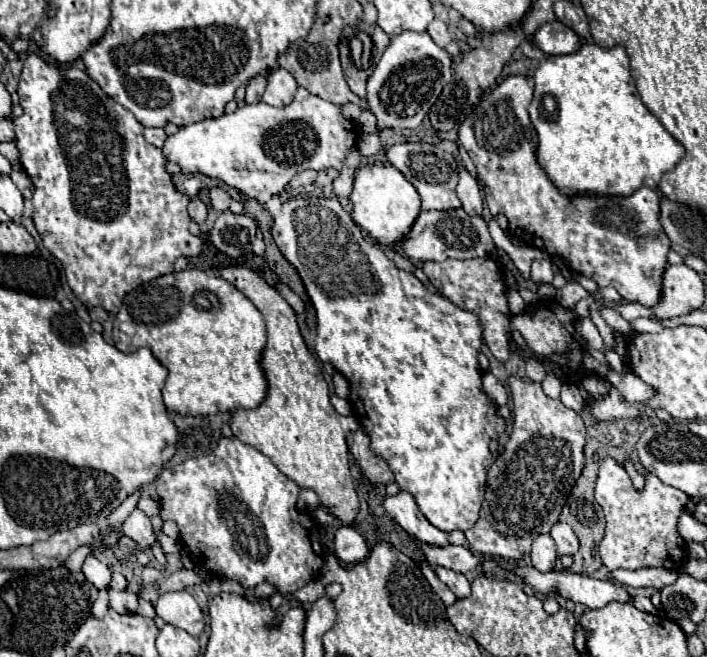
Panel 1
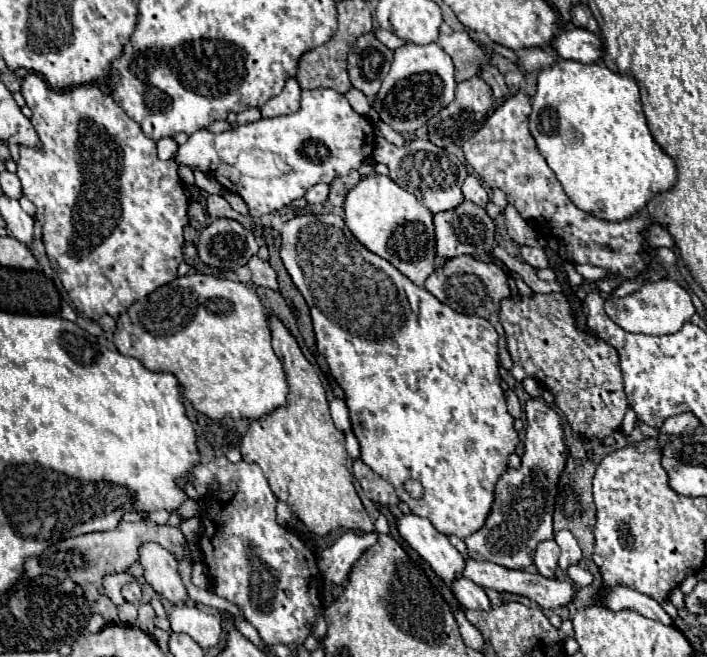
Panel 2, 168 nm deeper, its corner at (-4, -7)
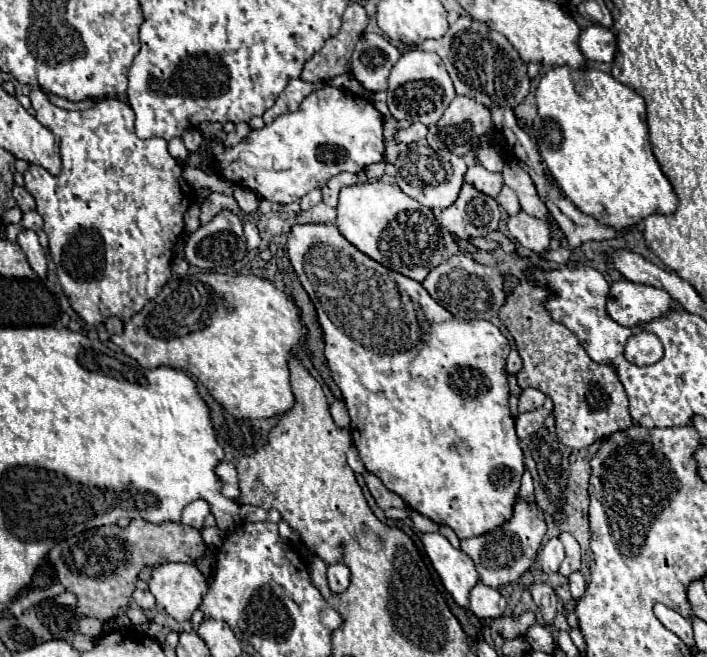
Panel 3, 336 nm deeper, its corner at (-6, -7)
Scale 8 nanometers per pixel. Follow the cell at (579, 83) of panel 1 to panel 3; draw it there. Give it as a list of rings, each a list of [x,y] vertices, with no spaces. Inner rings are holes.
[[[566,65],[552,67],[536,89],[538,115],[532,123],[532,135],[538,143],[542,163],[548,167],[562,193],[586,215],[598,223],[616,229],[618,233],[634,229],[642,219],[654,213],[674,213],[678,199],[666,175],[662,173],[648,139],[646,105],[644,99],[632,89],[612,79],[612,75],[598,69],[574,71]]]

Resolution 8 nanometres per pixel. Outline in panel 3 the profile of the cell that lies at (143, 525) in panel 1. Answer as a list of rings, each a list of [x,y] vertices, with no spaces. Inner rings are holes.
[[[164,563],[152,571],[150,593],[172,619],[184,623],[206,593],[206,577],[194,563]]]

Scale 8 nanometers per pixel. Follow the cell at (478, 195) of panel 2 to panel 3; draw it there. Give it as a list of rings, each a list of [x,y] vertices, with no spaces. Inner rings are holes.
[[[474,165],[474,167],[468,167],[466,171],[466,181],[472,183],[478,191],[490,195],[490,197],[496,197],[504,185],[504,179],[500,173],[492,173],[488,169],[484,169],[482,165]]]

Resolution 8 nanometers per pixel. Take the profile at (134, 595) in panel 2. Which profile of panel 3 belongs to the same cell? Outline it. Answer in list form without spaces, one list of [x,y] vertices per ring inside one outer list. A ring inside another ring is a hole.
[[[140,589],[134,591],[134,601],[136,601],[136,605],[142,607],[142,609],[154,609],[154,605],[156,605],[154,595],[152,595],[150,591],[140,591]]]

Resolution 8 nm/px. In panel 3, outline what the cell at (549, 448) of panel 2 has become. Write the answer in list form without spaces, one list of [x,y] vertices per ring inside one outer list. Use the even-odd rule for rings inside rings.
[[[518,501],[516,507],[514,507],[514,517],[512,517],[506,525],[502,525],[502,527],[498,527],[498,529],[486,533],[486,535],[480,535],[480,537],[462,539],[462,541],[460,541],[460,549],[462,549],[466,555],[470,555],[472,561],[476,563],[476,569],[478,569],[478,573],[480,573],[480,581],[482,581],[484,585],[488,585],[488,587],[504,587],[504,585],[516,583],[516,581],[530,569],[530,565],[532,565],[534,559],[536,559],[536,551],[538,551],[538,547],[540,547],[540,543],[542,543],[544,533],[546,533],[546,523],[544,523],[542,511],[540,511],[536,505],[526,505],[526,503]]]

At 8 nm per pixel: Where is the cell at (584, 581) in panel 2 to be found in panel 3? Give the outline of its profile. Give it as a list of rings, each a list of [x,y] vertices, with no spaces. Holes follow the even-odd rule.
[[[574,572],[568,577],[571,595],[579,599],[586,590],[586,582],[580,572]]]

